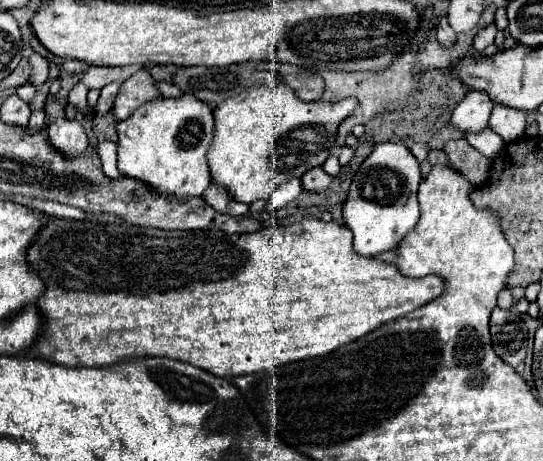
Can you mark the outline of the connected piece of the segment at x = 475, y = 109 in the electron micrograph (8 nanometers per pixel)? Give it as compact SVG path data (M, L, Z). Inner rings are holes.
M470 90L466 98L452 112L452 126L462 132L480 132L488 126L492 108L496 104L482 90Z

